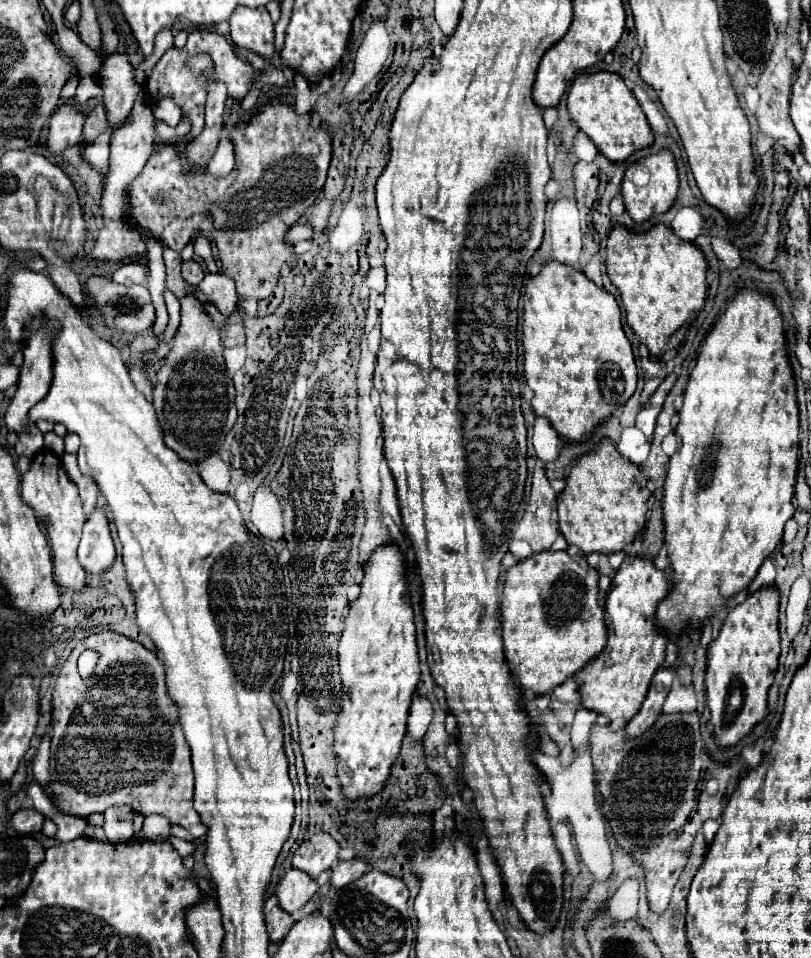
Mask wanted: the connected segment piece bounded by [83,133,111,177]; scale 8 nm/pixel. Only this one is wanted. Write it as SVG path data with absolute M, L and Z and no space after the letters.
M109 133L99 135L99 137L93 141L93 145L87 147L85 153L83 153L83 159L85 159L87 163L91 163L93 167L97 167L99 173L101 173L101 177L105 175L105 171L107 171L107 161L109 161L109 137L111 137Z

